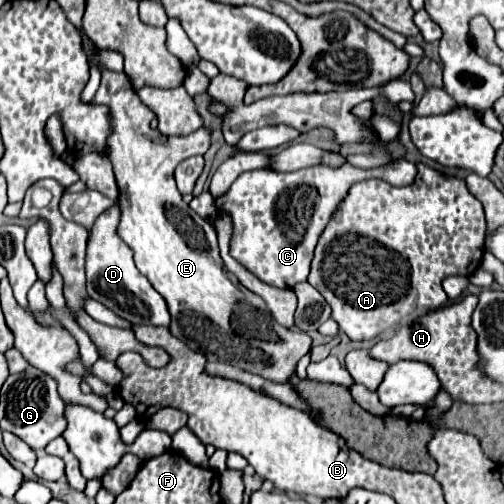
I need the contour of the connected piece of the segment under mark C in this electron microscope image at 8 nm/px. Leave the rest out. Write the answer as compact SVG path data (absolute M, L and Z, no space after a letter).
M397 160L387 168L375 170L361 170L348 162L339 168L317 164L293 174L261 168L243 172L215 204L219 210L227 210L233 218L233 258L265 284L275 288L293 288L307 280L317 240L325 224L329 224L335 214L335 208L343 202L343 196L347 196L351 184L367 178L381 178L393 186L407 186L415 176L417 168L407 160Z

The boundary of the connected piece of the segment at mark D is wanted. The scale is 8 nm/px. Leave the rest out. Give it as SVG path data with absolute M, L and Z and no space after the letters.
M115 204L107 208L107 212L103 212L93 224L93 230L87 242L87 260L85 260L87 292L93 300L105 304L109 310L131 320L133 324L169 328L171 316L169 316L167 302L163 300L163 296L155 292L155 288L151 288L149 280L137 272L131 248L115 232L119 220L121 220L121 212L119 212L119 206Z

